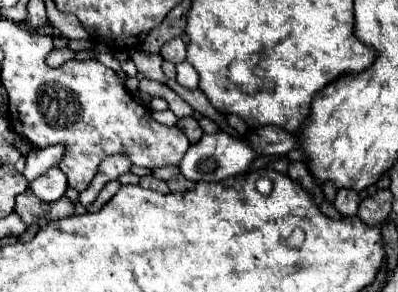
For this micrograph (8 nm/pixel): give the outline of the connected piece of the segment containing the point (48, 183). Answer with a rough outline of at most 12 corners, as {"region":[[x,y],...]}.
{"region":[[58,167],[30,183],[40,201],[52,203],[66,193],[68,181]]}

